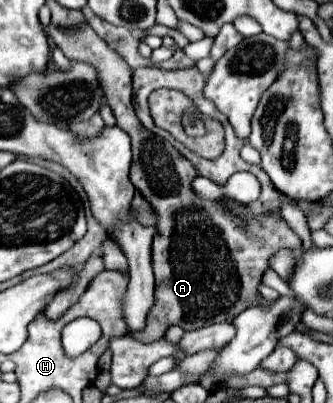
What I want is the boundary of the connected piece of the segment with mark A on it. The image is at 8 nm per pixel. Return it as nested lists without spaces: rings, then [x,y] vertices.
[[[50,23],[44,27],[44,31],[54,39],[54,43],[64,51],[64,55],[68,59],[82,59],[82,61],[94,63],[98,77],[102,79],[102,89],[106,93],[106,101],[116,117],[116,125],[120,129],[124,129],[132,139],[132,155],[134,157],[132,157],[130,181],[134,183],[136,189],[140,189],[140,193],[152,203],[152,207],[158,213],[158,235],[154,237],[154,243],[152,243],[156,303],[150,309],[146,329],[140,333],[134,333],[132,337],[142,343],[152,343],[152,341],[158,341],[170,325],[180,325],[184,331],[190,331],[190,329],[200,329],[210,323],[222,323],[222,321],[232,323],[240,311],[258,305],[262,299],[258,293],[258,285],[262,283],[262,275],[268,269],[270,257],[282,247],[288,247],[292,251],[298,251],[302,247],[296,233],[288,227],[288,223],[280,215],[260,215],[256,219],[248,219],[248,223],[246,223],[242,217],[234,215],[226,207],[226,199],[220,199],[214,203],[198,199],[194,195],[194,191],[190,191],[192,181],[198,175],[194,171],[194,165],[186,157],[182,157],[176,149],[172,149],[172,145],[166,139],[156,137],[152,131],[148,131],[138,121],[138,117],[134,113],[134,105],[132,105],[132,71],[126,65],[126,61],[116,51],[112,51],[94,33],[94,29],[88,23],[82,23],[80,27],[72,27],[72,29],[64,29],[64,27]]]

